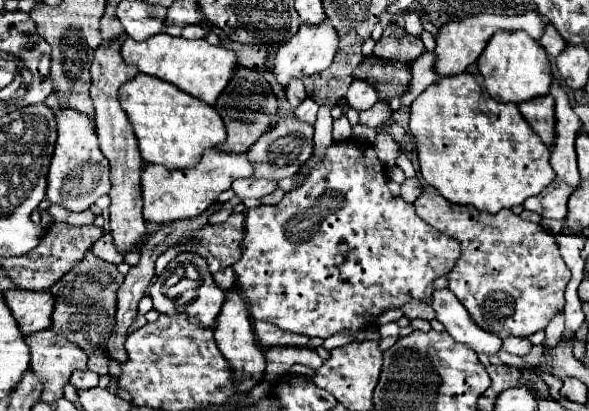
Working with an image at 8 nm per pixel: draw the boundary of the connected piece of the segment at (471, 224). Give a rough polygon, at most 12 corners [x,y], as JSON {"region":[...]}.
{"region":[[423,190],[417,216],[461,242],[449,290],[501,340],[545,330],[571,270],[511,210]]}

